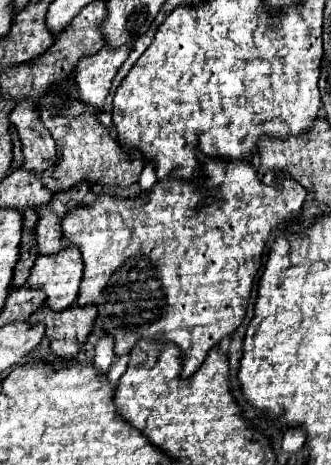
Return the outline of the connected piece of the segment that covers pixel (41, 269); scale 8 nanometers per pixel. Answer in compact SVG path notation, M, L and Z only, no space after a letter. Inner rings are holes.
M66 246L54 256L38 256L26 286L44 290L52 310L66 310L78 298L82 270L82 254L76 246Z

